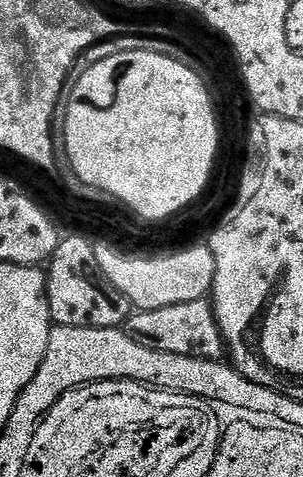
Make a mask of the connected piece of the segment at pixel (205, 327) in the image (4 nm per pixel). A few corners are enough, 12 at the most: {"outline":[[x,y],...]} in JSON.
{"outline":[[206,297],[131,312],[124,329],[168,355],[221,361]]}

